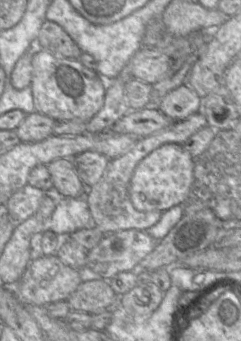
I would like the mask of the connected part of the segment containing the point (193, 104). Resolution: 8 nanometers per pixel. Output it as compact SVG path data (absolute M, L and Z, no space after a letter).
M182 84L162 99L158 110L173 121L182 121L199 112L201 107L202 99L188 84Z

